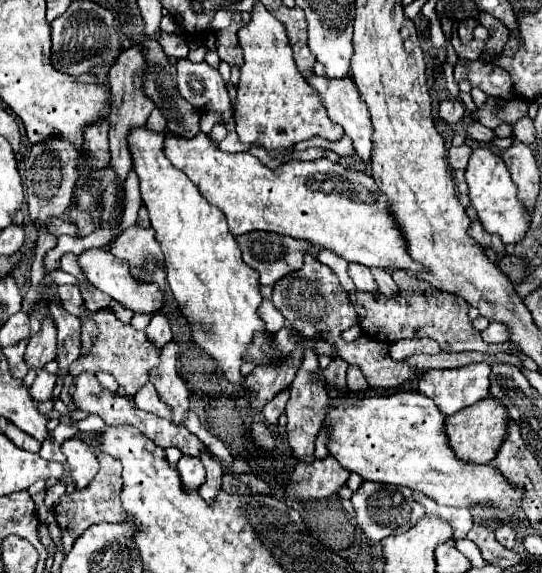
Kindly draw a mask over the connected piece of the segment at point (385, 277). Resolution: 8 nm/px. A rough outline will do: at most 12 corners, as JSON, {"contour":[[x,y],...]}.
{"contour":[[371,268],[381,294],[395,296],[397,288],[391,272]]}

